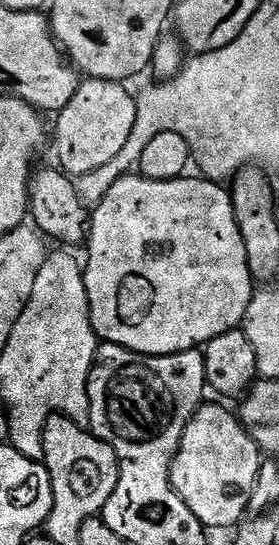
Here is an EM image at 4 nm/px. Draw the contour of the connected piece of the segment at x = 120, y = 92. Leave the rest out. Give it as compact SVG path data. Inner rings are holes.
M86 77L78 85L75 96L56 115L57 127L51 130L51 146L57 153L56 165L70 176L95 172L103 164L111 164L127 145L131 128L135 128L137 100L128 85L111 80Z

